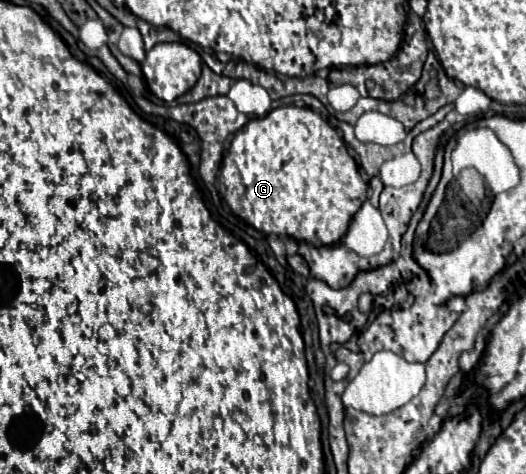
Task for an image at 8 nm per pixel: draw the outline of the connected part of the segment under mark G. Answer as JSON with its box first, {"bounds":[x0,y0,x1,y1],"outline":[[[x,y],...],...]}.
{"bounds":[218,106,368,248],"outline":[[[298,106],[274,108],[268,116],[250,120],[236,132],[218,176],[218,192],[236,216],[264,234],[290,236],[296,242],[308,242],[316,248],[334,246],[348,232],[350,220],[368,200],[364,182],[342,136],[314,110]]]}

